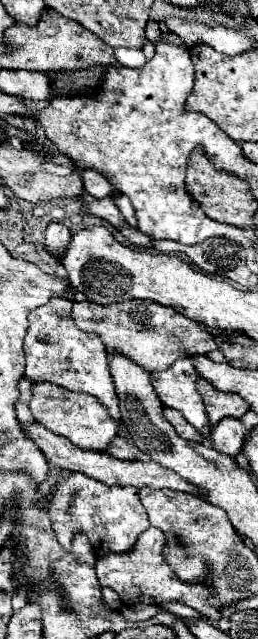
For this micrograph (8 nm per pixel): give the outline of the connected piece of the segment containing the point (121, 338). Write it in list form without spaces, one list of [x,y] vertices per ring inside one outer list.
[[[130,300],[108,306],[100,306],[94,302],[74,302],[72,318],[82,330],[96,332],[108,350],[122,350],[122,354],[132,358],[148,372],[166,370],[178,358],[208,354],[218,348],[214,336],[208,334],[202,326],[190,322],[184,314],[178,314],[168,306],[158,306],[156,302]]]

